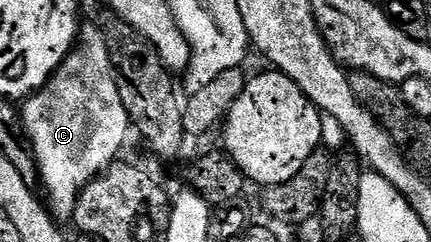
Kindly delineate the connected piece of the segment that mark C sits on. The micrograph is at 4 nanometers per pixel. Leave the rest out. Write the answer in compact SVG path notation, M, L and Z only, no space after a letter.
M81 25L76 45L62 60L60 67L52 73L44 87L23 99L22 113L24 127L32 142L32 151L40 169L46 205L57 223L65 224L64 222L75 216L76 206L78 210L81 205L84 189L121 157L120 149L128 138L128 130L130 134L128 113L122 104L120 80L112 67L110 52L106 48L106 40L99 26Z

